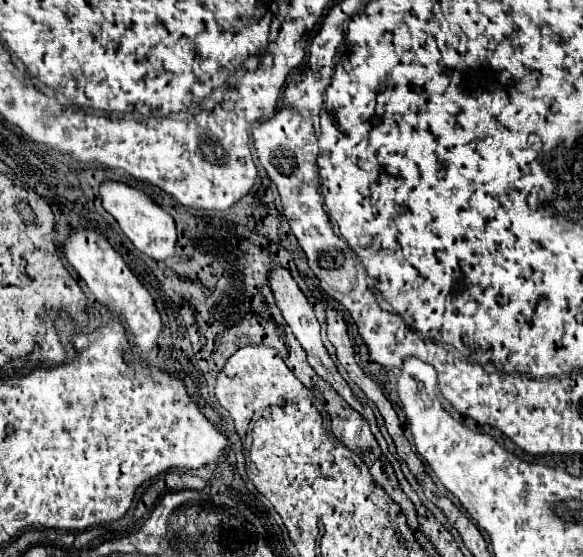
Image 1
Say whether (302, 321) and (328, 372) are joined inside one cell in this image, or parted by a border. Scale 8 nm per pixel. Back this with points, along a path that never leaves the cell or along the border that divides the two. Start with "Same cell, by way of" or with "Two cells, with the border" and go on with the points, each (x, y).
Same cell, by way of (329, 370)

